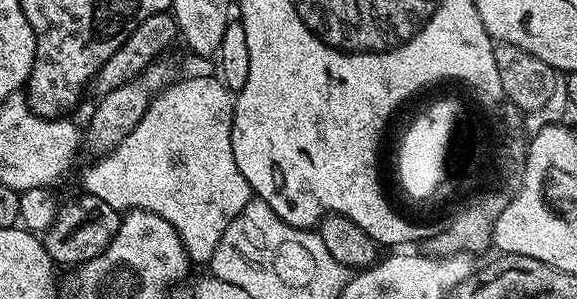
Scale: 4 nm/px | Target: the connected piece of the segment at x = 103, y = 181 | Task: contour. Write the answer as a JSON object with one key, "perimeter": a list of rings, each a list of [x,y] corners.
{"perimeter":[[[186,54],[186,59],[182,61],[181,67],[179,63],[179,71],[186,75],[189,79],[178,78],[169,84],[160,95],[154,99],[151,106],[147,109],[147,113],[143,117],[143,121],[139,121],[139,125],[135,125],[135,129],[127,136],[123,137],[123,141],[113,151],[106,151],[85,171],[81,183],[84,194],[94,195],[103,201],[107,201],[107,205],[111,205],[119,213],[127,211],[150,211],[156,215],[161,215],[165,221],[171,221],[173,228],[179,233],[179,237],[183,241],[185,251],[189,254],[190,260],[194,264],[208,264],[209,258],[215,253],[215,245],[219,245],[219,237],[223,237],[223,232],[227,230],[227,225],[231,225],[231,221],[235,221],[235,217],[239,217],[239,213],[243,213],[243,209],[254,198],[253,190],[247,185],[247,181],[243,177],[243,173],[239,173],[239,165],[235,165],[235,153],[231,153],[231,125],[233,124],[233,101],[234,92],[230,91],[220,78],[214,77],[215,63],[210,56]]]}

